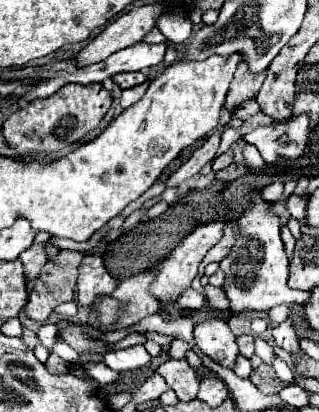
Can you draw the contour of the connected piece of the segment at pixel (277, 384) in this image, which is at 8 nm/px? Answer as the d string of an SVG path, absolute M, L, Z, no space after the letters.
M262 363L258 369L254 369L254 371L252 371L250 381L252 381L252 383L254 383L262 393L266 393L266 395L280 393L280 389L282 389L282 387L288 387L288 383L280 381L280 379L276 377L274 369L272 369L270 365L266 365L266 363Z

